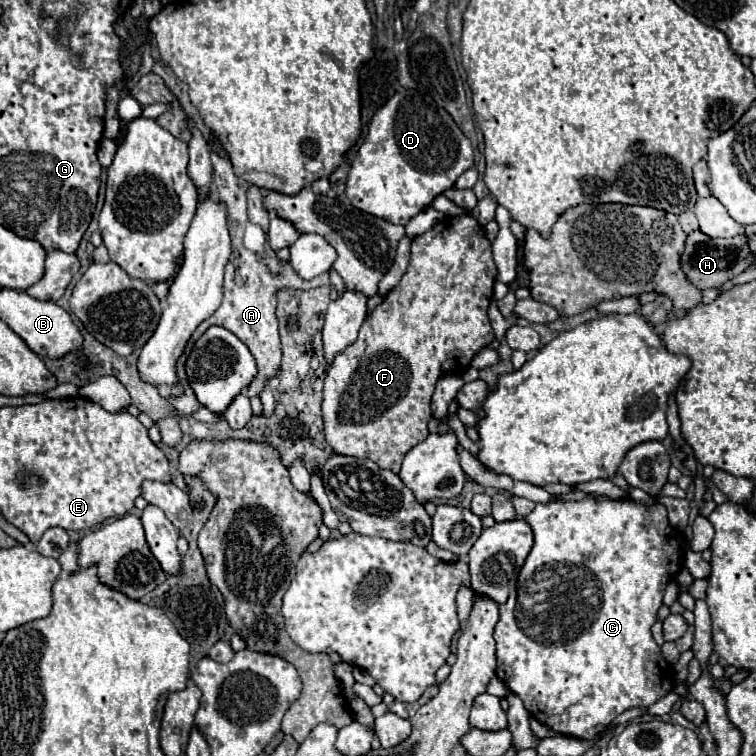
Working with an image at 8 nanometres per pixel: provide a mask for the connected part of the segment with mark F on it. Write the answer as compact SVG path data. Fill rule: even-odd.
M462 214L462 216L448 216L442 222L438 222L434 228L430 228L428 232L416 236L412 240L412 258L410 258L410 266L406 270L406 274L402 276L398 288L394 288L380 306L376 306L374 312L370 312L370 316L364 320L358 338L354 344L350 344L350 348L346 348L344 352L340 352L334 362L330 364L330 370L326 372L324 378L324 400L322 400L322 418L324 418L324 434L326 434L326 442L332 446L334 454L346 454L346 456L356 456L356 458L370 458L372 462L376 462L380 468L392 470L392 472L400 472L400 464L406 456L408 450L412 450L416 444L420 444L426 436L428 436L428 420L432 418L430 412L430 398L434 394L434 386L438 382L440 376L444 374L456 374L462 376L462 372L466 372L466 368L470 366L470 360L474 358L474 354L484 348L486 344L490 344L494 340L494 332L488 320L488 304L492 298L492 286L496 280L496 264L492 258L492 248L490 242L484 234L484 228L470 216L470 214Z

